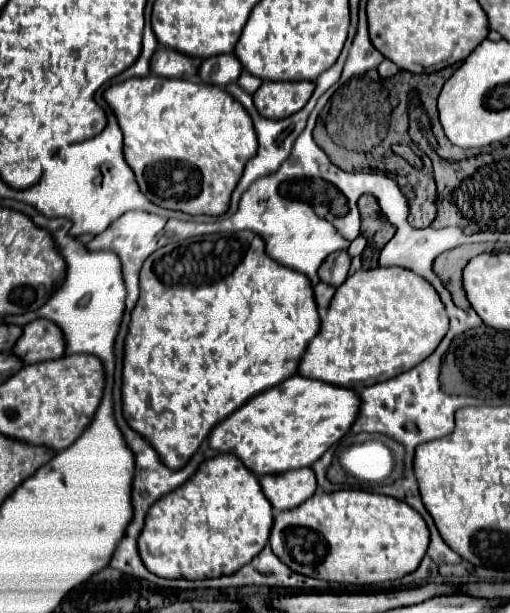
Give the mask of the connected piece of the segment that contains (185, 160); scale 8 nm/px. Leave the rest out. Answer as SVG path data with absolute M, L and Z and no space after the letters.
M146 76L112 84L104 92L104 98L118 116L118 124L124 134L126 160L134 170L144 196L162 208L182 210L194 216L220 216L228 210L230 196L244 172L244 166L258 148L252 118L244 106L230 96L230 92L206 82Z

